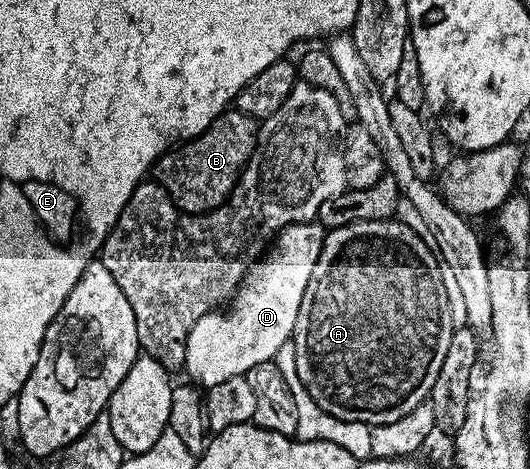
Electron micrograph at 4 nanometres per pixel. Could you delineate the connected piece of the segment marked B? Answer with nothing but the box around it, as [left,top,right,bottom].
[157,110,259,214]

